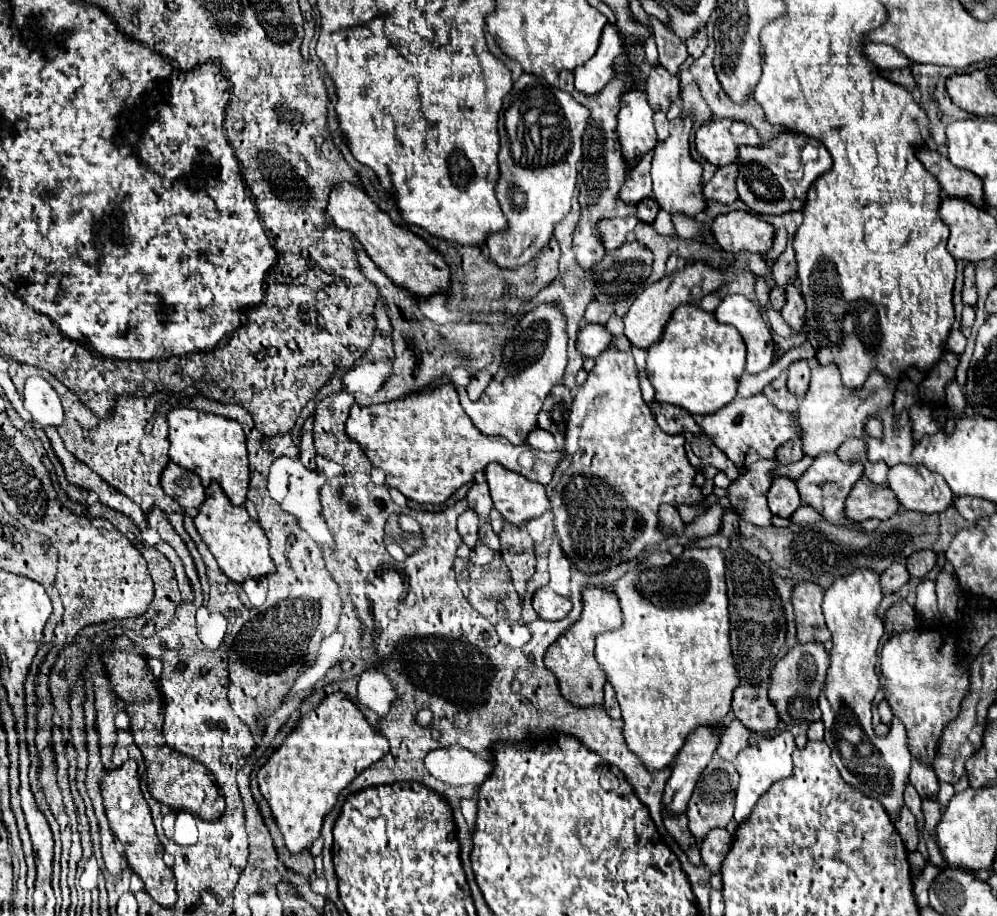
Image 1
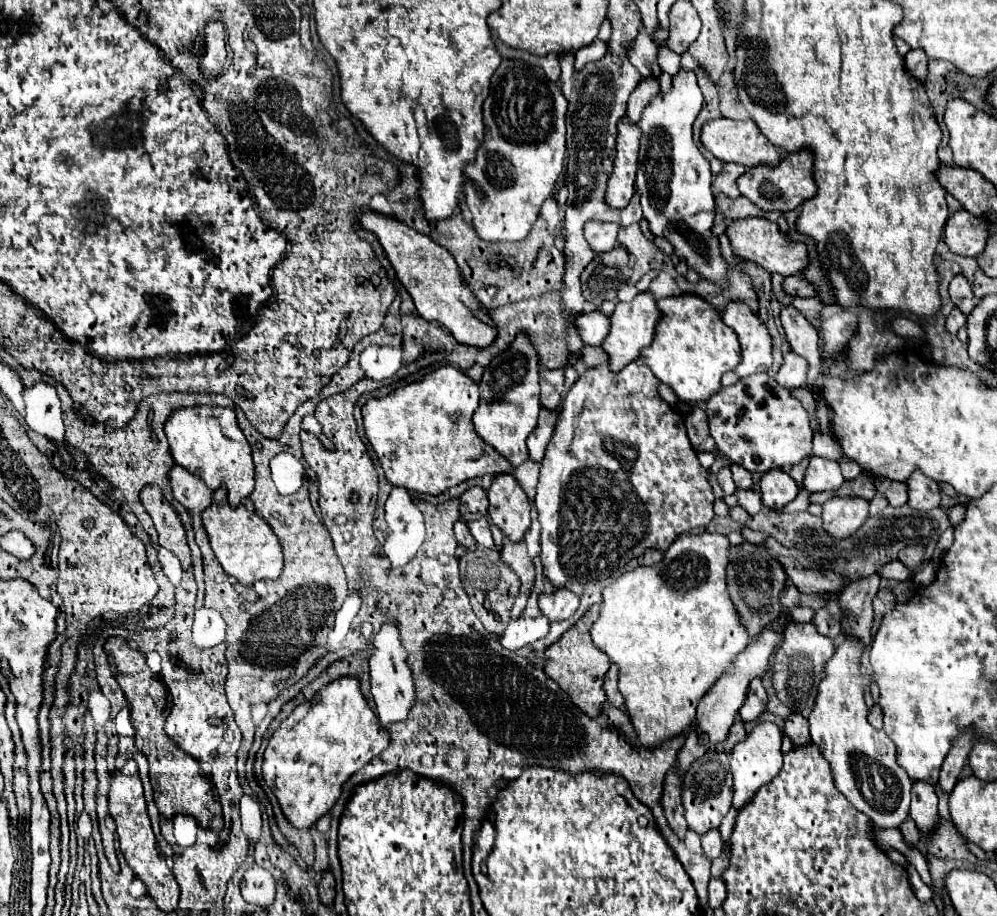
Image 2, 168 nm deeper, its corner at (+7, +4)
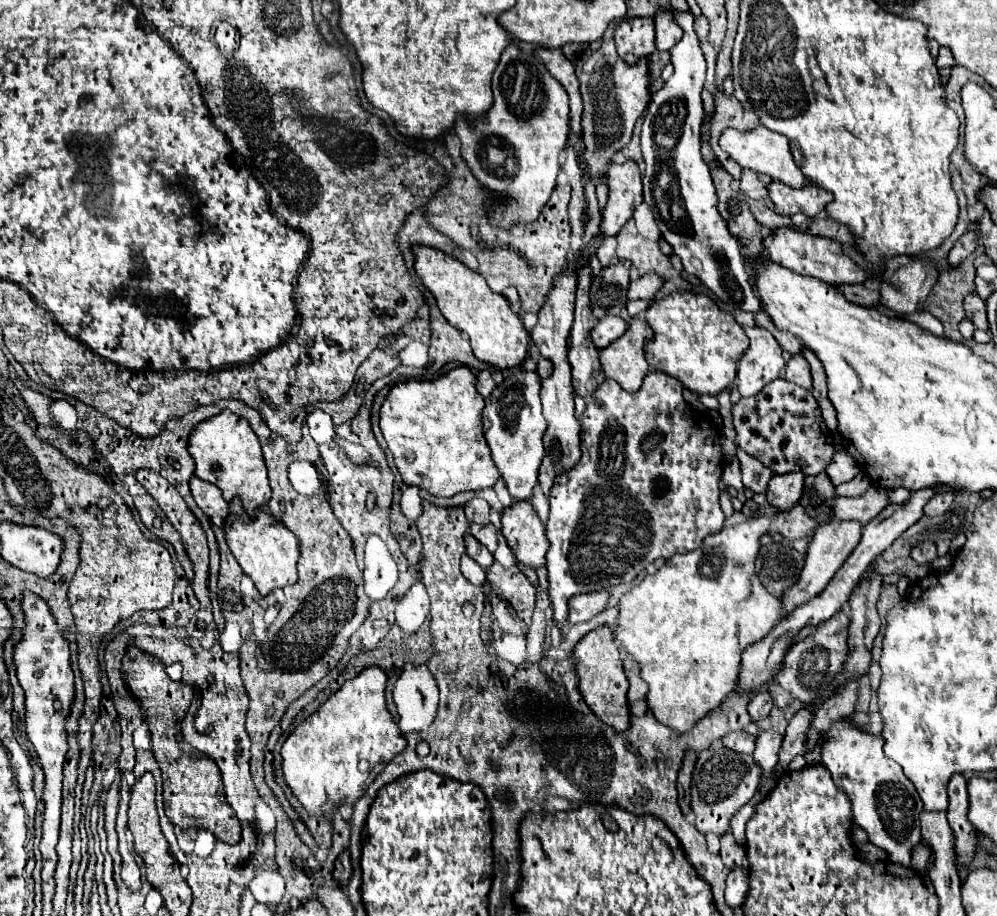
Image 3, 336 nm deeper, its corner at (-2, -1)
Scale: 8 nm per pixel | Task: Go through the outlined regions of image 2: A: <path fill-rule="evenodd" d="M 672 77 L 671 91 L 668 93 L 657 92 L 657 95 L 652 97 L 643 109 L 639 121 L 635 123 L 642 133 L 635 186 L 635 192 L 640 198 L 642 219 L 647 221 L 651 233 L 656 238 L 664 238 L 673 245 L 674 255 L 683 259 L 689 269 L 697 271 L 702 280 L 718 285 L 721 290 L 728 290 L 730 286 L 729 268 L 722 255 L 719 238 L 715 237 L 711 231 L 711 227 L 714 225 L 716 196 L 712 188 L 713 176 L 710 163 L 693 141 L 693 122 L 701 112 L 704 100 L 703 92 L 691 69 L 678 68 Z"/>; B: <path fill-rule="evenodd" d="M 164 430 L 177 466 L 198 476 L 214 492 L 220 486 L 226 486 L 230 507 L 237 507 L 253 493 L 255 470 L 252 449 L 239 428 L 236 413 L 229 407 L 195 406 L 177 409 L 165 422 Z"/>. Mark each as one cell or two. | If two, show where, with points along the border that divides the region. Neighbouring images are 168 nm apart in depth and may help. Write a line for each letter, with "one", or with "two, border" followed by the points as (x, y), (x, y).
A: one
B: one

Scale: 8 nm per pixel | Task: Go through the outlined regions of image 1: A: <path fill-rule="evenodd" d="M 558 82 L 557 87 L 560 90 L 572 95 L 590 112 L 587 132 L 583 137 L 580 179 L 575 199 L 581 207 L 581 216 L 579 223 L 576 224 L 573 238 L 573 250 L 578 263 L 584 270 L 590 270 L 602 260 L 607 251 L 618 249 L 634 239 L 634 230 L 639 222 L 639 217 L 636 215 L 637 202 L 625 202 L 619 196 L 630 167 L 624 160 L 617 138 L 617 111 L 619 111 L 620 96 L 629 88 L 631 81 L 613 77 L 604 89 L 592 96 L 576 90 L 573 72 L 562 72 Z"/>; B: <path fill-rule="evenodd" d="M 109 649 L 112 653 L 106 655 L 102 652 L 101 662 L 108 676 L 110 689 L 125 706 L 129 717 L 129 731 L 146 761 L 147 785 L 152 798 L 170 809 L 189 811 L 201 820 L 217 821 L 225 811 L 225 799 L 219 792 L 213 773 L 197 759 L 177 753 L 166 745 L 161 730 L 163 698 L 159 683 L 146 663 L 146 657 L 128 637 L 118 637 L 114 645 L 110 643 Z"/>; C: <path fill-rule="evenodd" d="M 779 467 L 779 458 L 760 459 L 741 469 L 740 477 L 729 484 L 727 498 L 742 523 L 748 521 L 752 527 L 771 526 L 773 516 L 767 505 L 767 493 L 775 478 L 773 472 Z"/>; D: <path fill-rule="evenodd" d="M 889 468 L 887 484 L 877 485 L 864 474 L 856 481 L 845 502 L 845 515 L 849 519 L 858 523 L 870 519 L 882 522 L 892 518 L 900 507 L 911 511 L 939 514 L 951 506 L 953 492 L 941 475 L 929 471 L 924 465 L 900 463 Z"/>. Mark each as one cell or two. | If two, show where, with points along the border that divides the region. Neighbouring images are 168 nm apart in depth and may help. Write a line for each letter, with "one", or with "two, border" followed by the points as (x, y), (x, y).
A: two, border (635, 215), (628, 214), (603, 218), (596, 225), (601, 243), (607, 250)
B: one
C: one
D: two, border (887, 483), (895, 495), (901, 506)

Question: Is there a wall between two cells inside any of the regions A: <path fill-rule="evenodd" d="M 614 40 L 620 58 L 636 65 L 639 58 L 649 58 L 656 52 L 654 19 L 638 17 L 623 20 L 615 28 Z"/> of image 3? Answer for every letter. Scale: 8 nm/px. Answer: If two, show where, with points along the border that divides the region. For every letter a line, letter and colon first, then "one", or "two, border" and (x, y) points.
A: one

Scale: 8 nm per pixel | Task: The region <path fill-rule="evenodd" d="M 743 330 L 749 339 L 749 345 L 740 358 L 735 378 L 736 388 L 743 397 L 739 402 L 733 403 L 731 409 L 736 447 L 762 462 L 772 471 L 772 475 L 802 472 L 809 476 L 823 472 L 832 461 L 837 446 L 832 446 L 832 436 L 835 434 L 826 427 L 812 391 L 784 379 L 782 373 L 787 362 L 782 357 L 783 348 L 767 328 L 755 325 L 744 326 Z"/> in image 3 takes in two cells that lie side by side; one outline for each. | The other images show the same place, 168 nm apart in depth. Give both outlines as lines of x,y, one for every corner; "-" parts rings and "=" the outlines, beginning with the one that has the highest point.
755,325
744,326
743,330
749,339
749,345
738,363
735,385
741,396
748,398
757,395
762,391
762,388
766,387
766,384
781,377
787,362
784,362
782,357
783,348
767,328
=
783,376
766,384
761,392
742,397
731,409
735,444
772,471
772,475
802,472
819,474
832,461
837,446
832,446
834,432
826,427
811,390
791,384

